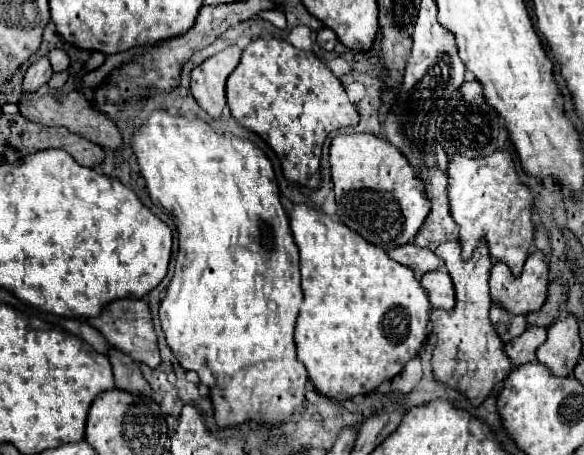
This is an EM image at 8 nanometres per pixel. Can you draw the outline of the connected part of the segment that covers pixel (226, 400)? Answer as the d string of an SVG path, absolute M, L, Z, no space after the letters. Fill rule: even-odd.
M156 109L148 115L146 123L134 131L130 147L138 159L140 175L146 181L146 189L150 193L152 203L156 207L166 209L174 217L176 227L178 227L180 251L176 257L172 281L166 289L166 297L160 303L160 325L162 325L162 331L166 333L166 341L172 353L176 355L176 359L186 371L190 369L196 371L200 381L210 387L210 397L214 401L218 425L222 427L238 425L248 419L254 419L256 413L260 415L264 423L276 423L284 417L294 415L304 405L304 385L308 379L304 365L296 359L296 345L294 345L294 327L296 327L296 317L298 317L300 303L302 303L302 289L300 289L300 269L298 269L298 247L290 231L288 215L280 203L280 193L278 193L278 185L276 185L270 159L264 155L260 147L256 147L248 139L240 139L234 135L220 135L202 119L186 119L180 115L170 115L166 109Z

